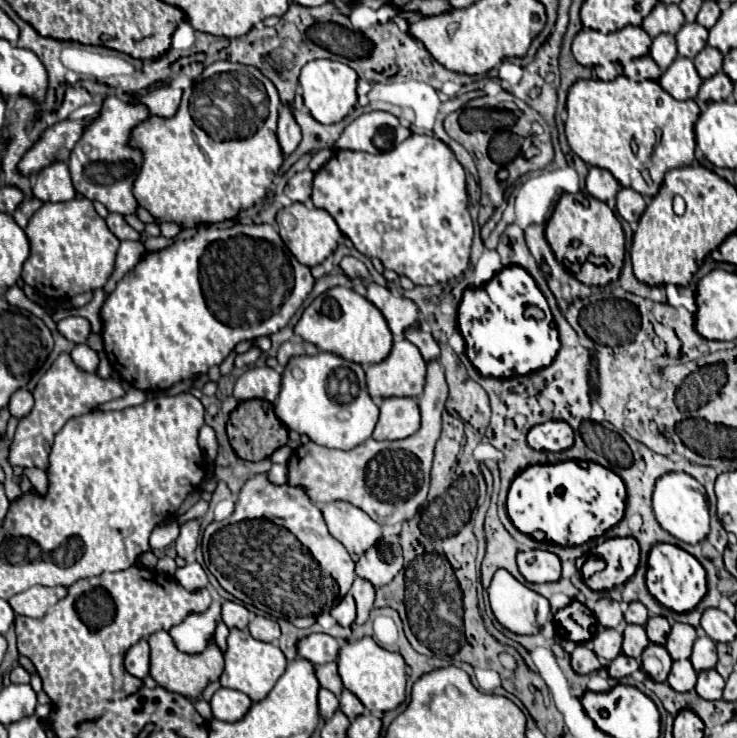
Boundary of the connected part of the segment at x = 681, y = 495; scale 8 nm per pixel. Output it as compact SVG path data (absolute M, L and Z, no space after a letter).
M685 472L665 474L657 480L655 492L653 492L655 518L657 518L659 526L663 530L667 530L671 536L675 536L677 540L687 542L687 544L699 544L711 532L709 504L707 504L705 498L707 498L705 488L695 478L691 478L689 474L685 474Z

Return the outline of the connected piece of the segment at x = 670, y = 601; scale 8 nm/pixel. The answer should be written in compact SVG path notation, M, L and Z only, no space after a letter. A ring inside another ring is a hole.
M657 544L649 552L649 568L647 568L647 588L651 596L673 612L689 612L693 610L707 592L707 580L703 566L685 550L671 544Z

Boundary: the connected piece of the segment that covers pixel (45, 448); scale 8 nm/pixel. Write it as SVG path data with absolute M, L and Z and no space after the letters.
M65 352L59 354L59 358L41 376L41 380L37 382L37 386L33 390L33 398L35 398L33 410L19 420L17 432L15 432L15 436L11 440L11 446L9 446L9 452L7 452L9 464L13 468L15 466L25 466L25 468L47 470L53 438L65 426L65 422L69 418L89 414L93 410L97 410L97 406L125 396L125 388L123 388L121 380L115 380L115 378L109 378L109 380L111 382L99 378L97 374L89 374L89 372L81 370L71 360L69 354L65 354Z

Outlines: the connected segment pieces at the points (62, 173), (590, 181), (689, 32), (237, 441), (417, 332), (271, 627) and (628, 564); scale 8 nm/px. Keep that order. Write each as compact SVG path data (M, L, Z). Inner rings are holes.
M55 162L37 174L33 194L41 202L65 202L75 198L75 188L65 162Z
M589 168L587 174L587 192L597 200L611 200L619 192L619 182L611 176L611 172L601 168Z
M691 22L691 24L685 24L679 32L677 32L677 50L679 50L679 56L685 56L685 58L695 58L707 44L707 30L697 24L697 22Z
M247 400L247 402L241 402L231 412L231 418L227 422L227 436L229 436L231 448L243 460L263 460L263 458L269 458L277 448L287 444L287 428L275 416L273 404L267 402L267 400Z
M417 326L417 328L409 328L409 332L405 332L405 338L407 338L409 342L413 342L413 344L421 350L421 354L423 354L423 358L425 358L427 362L439 358L439 344L437 344L435 338L431 336L431 332L425 332L425 330L421 330L421 328Z
M255 616L249 622L249 632L253 638L263 640L263 642L275 642L279 638L279 624L271 618L265 616Z
M611 538L591 550L593 556L605 562L601 572L595 572L585 584L591 590L603 592L615 586L623 586L633 578L639 564L639 544L633 538Z

